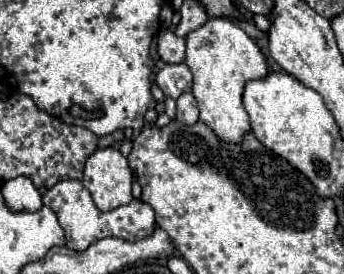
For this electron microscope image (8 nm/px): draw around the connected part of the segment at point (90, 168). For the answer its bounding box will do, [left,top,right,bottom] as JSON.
[82,147,132,211]

